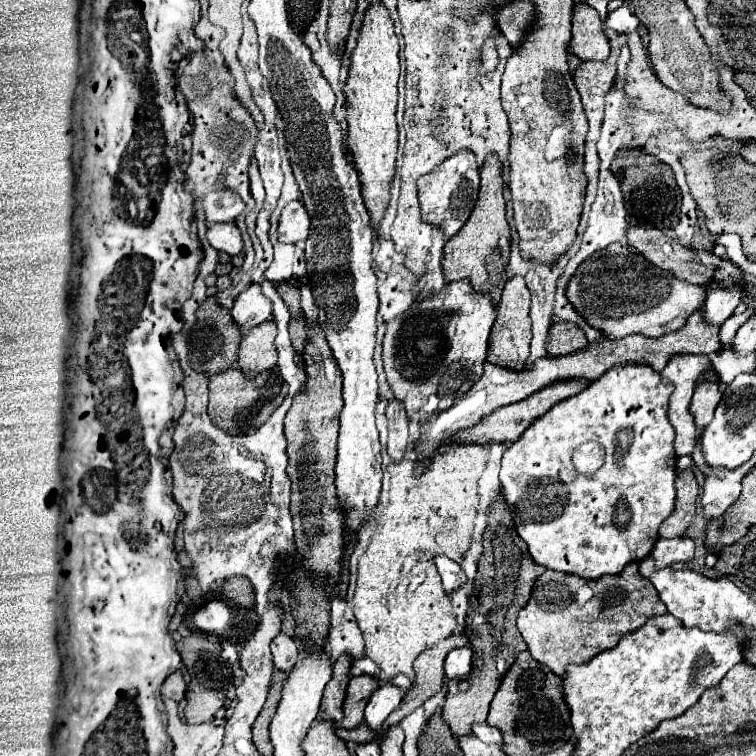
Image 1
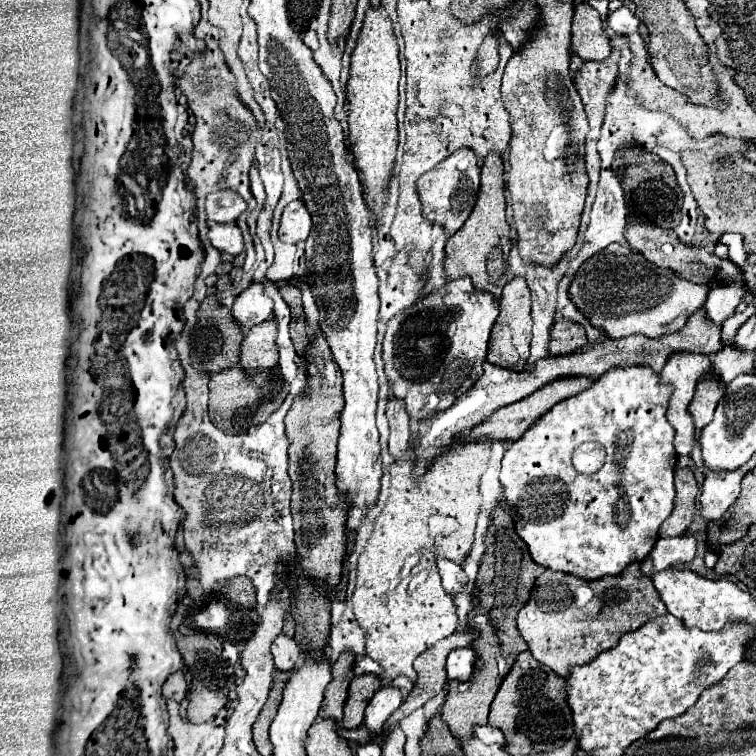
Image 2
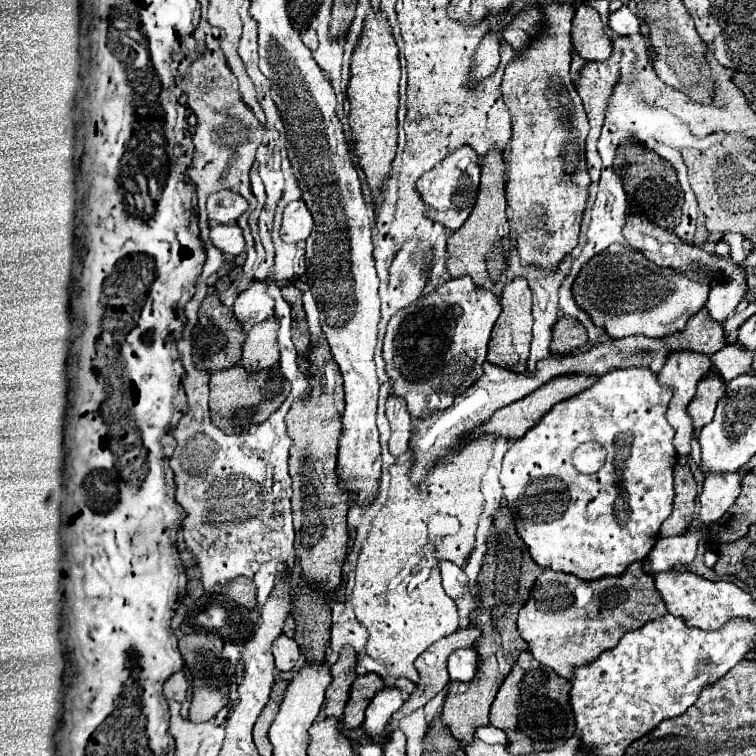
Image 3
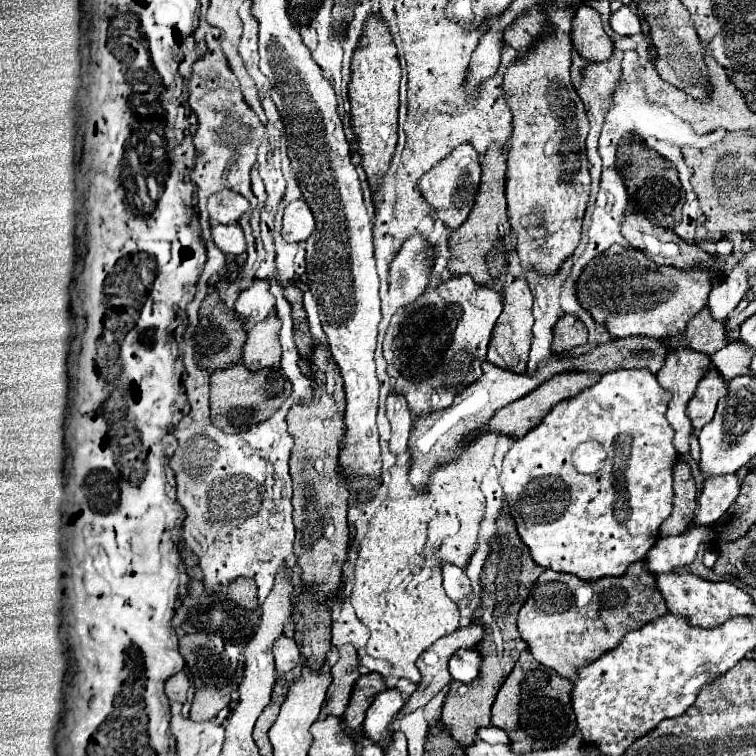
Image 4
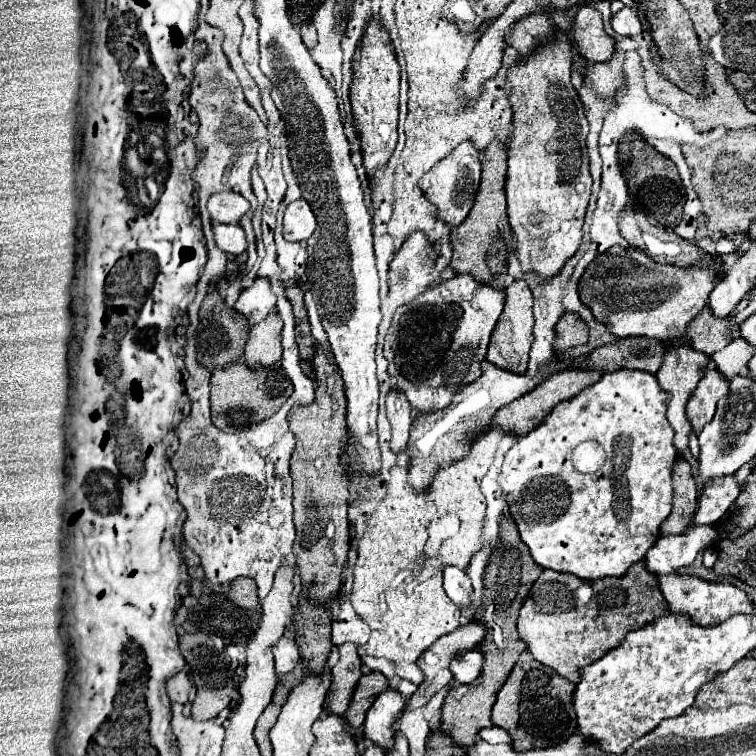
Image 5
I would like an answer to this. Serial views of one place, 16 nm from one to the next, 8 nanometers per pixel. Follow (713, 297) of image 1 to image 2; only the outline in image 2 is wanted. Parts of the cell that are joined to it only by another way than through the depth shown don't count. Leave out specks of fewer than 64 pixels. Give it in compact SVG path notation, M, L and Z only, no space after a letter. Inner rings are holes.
M732 280L732 284L720 284L720 288L710 288L704 308L712 322L722 324L734 312L746 292L744 284L746 280Z

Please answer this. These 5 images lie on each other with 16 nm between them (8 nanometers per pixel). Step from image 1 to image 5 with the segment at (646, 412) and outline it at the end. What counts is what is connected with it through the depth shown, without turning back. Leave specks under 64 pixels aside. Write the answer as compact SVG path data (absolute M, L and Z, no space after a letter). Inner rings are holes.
M614 370L614 372L606 372L596 384L584 388L580 394L576 394L572 400L560 402L544 420L544 424L540 424L540 428L534 428L530 434L526 434L520 442L516 442L502 464L500 476L498 476L498 484L502 488L502 496L508 502L510 514L518 526L520 538L522 542L530 548L530 554L534 558L536 564L540 564L542 568L550 568L556 572L570 572L582 580L598 580L598 578L606 578L606 576L624 576L628 572L628 568L642 560L648 552L648 548L656 542L656 538L660 536L660 524L662 520L668 518L670 510L672 510L672 466L678 458L678 450L674 448L674 430L666 420L666 398L668 394L660 388L656 376L652 376L650 372L644 370ZM586 440L596 440L598 444L602 444L602 448L606 450L606 462L598 472L592 474L582 474L572 466L572 450L586 442Z

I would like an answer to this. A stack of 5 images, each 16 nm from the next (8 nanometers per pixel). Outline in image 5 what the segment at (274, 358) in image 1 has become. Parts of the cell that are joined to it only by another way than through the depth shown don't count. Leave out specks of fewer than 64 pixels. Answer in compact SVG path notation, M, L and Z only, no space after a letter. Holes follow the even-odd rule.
M270 312L262 322L252 326L244 358L250 368L272 366L282 358L282 318L276 312Z

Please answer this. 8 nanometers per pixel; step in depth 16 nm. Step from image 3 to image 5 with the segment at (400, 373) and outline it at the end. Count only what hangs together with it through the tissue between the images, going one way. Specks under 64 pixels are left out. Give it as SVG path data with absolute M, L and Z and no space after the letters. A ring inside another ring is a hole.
M458 274L450 280L442 280L436 286L426 288L412 302L400 306L394 314L394 322L386 336L386 360L388 374L394 378L392 382L406 392L412 408L416 412L432 412L450 404L452 394L458 392L464 384L476 380L480 372L480 362L486 358L486 348L490 342L490 334L498 316L504 310L506 294L486 282L474 280L470 274Z

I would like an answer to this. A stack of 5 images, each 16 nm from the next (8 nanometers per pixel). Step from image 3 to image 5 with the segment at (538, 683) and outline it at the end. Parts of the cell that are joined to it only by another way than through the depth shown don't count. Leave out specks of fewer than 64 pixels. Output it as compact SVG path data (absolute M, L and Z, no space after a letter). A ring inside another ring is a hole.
M526 650L520 654L506 684L498 692L498 700L492 710L492 722L512 736L512 748L532 750L546 748L566 740L576 732L576 712L572 704L574 684L558 676L552 668L536 662Z

